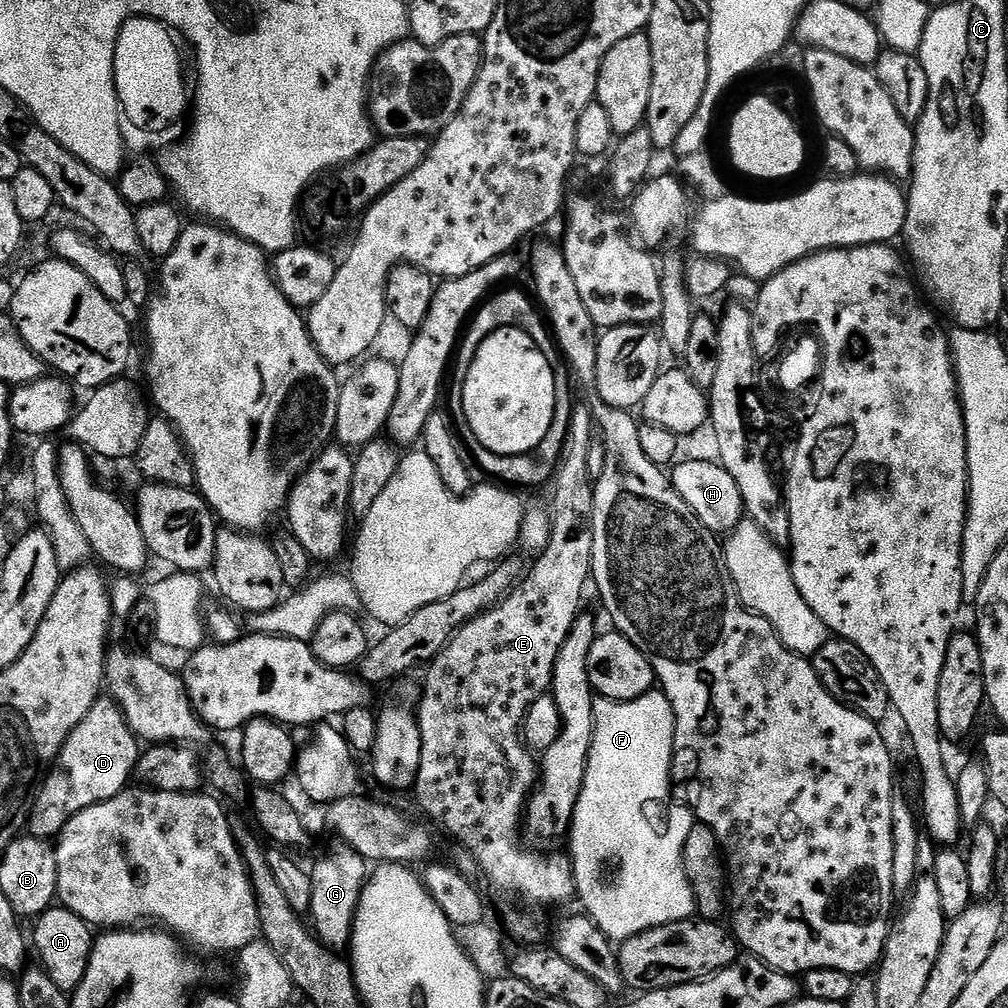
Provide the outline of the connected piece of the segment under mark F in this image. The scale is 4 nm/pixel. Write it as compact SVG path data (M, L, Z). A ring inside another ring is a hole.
M653 690L640 696L637 700L605 700L603 698L594 699L594 734L592 735L592 749L588 755L588 765L584 775L584 789L580 792L580 797L576 803L576 809L572 815L572 827L570 829L570 841L572 840L572 873L576 883L576 896L583 911L591 920L596 923L613 942L623 942L634 934L642 934L651 928L657 928L670 922L687 920L693 915L697 908L699 915L705 920L719 921L720 915L726 912L726 865L722 859L720 843L710 830L710 826L696 822L694 816L687 807L675 808L668 804L668 783L673 783L672 775L672 747L674 746L674 734L676 733L676 719L674 710L662 690ZM608 864L616 867L616 873L612 880L600 880L608 872Z

